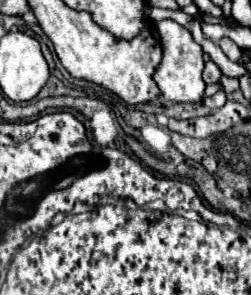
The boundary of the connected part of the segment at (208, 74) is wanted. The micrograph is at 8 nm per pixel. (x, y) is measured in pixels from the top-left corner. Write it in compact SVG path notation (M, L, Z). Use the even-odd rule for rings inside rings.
M208 61L206 63L206 67L204 67L202 72L202 78L207 85L214 85L214 83L218 83L222 73L220 69L218 69L218 65L214 63L214 61Z

